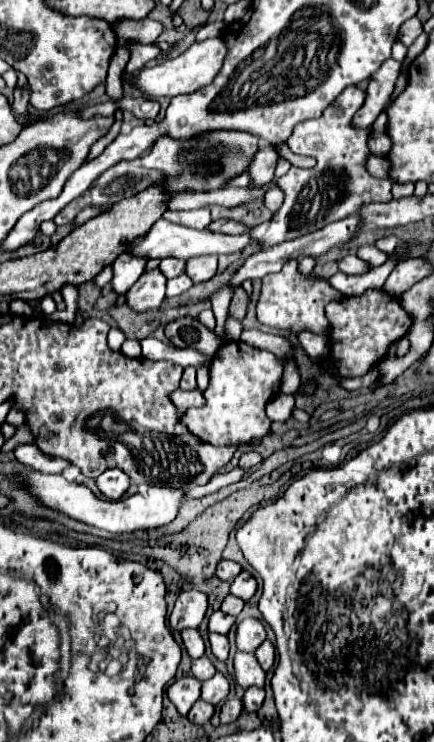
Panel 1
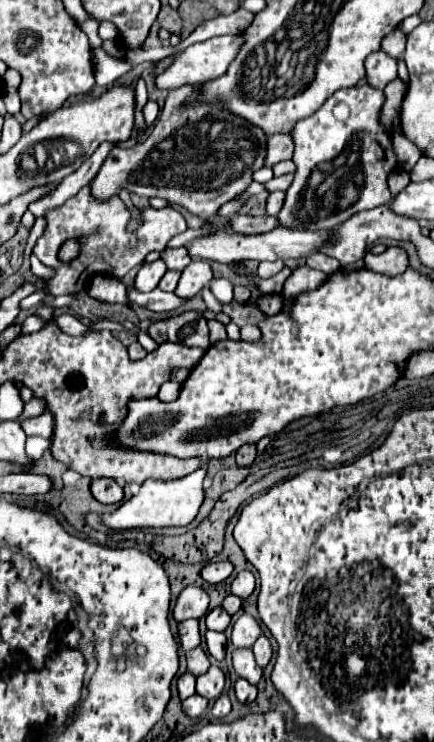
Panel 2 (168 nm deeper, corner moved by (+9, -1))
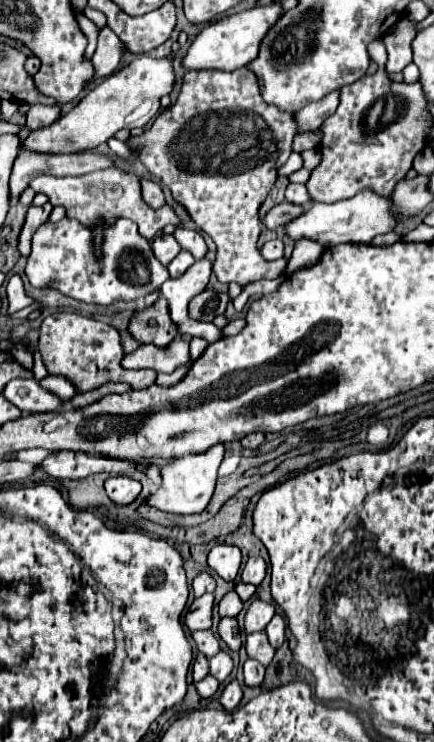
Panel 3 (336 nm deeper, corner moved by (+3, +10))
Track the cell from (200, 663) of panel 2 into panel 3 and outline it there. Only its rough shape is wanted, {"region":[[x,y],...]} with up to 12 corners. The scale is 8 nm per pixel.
{"region":[[213,630],[193,632],[199,652],[207,658],[221,650]]}

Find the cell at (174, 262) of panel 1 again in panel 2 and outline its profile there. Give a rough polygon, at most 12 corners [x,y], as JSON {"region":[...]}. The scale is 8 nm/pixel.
{"region":[[185,247],[165,249],[167,269],[183,271],[191,263]]}

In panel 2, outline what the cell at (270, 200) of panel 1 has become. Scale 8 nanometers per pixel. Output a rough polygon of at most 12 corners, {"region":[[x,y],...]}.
{"region":[[269,193],[267,215],[277,215],[285,193]]}

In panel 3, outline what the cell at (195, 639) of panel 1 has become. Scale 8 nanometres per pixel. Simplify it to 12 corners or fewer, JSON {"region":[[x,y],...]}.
{"region":[[213,594],[193,600],[185,624],[191,632],[211,628]]}

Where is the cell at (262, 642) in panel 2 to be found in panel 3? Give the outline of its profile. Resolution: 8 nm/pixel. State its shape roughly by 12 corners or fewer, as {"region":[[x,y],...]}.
{"region":[[281,614],[267,624],[269,642],[279,648],[285,640],[285,624]]}

